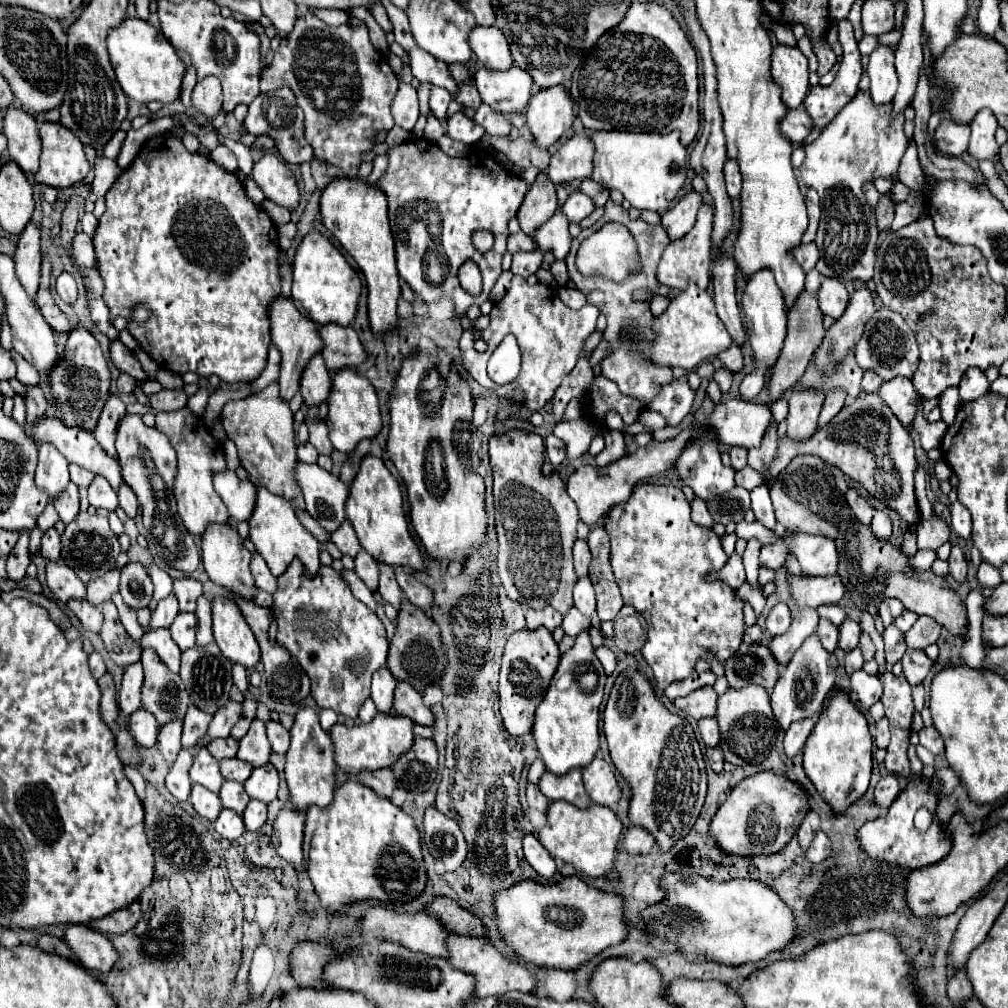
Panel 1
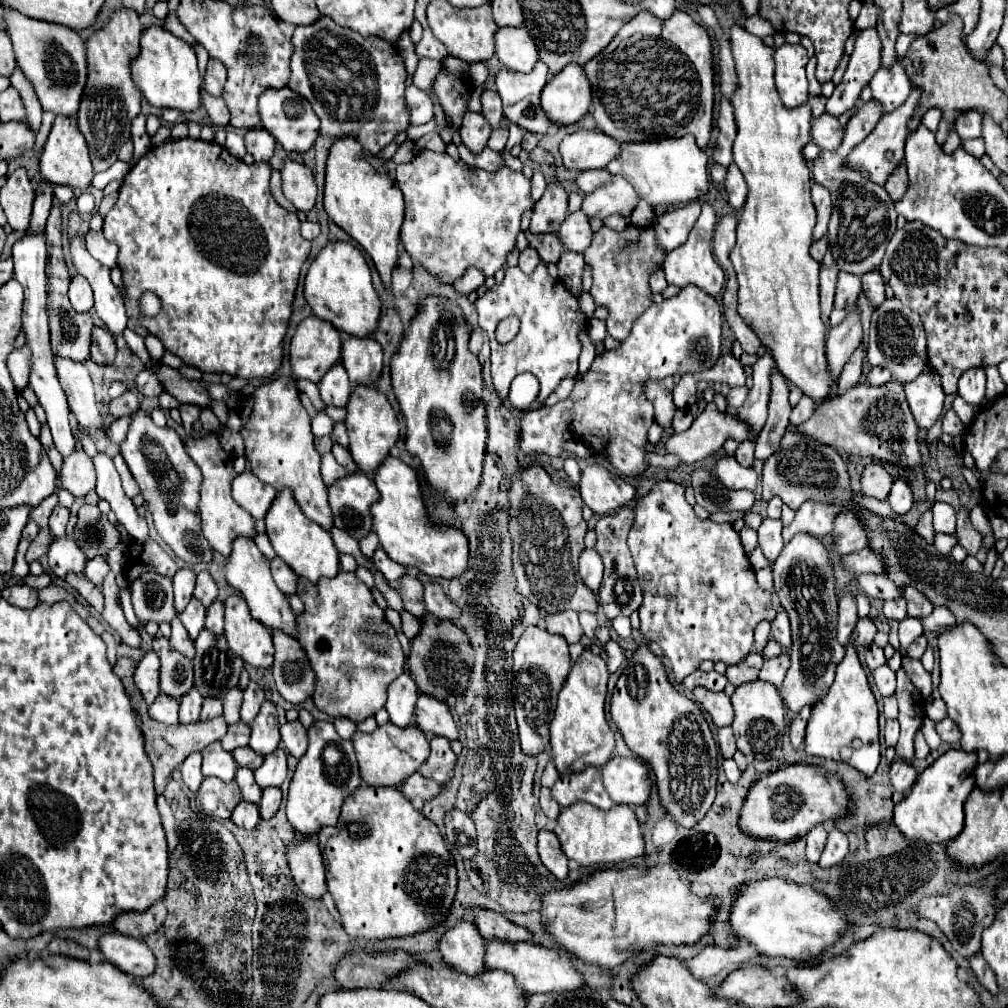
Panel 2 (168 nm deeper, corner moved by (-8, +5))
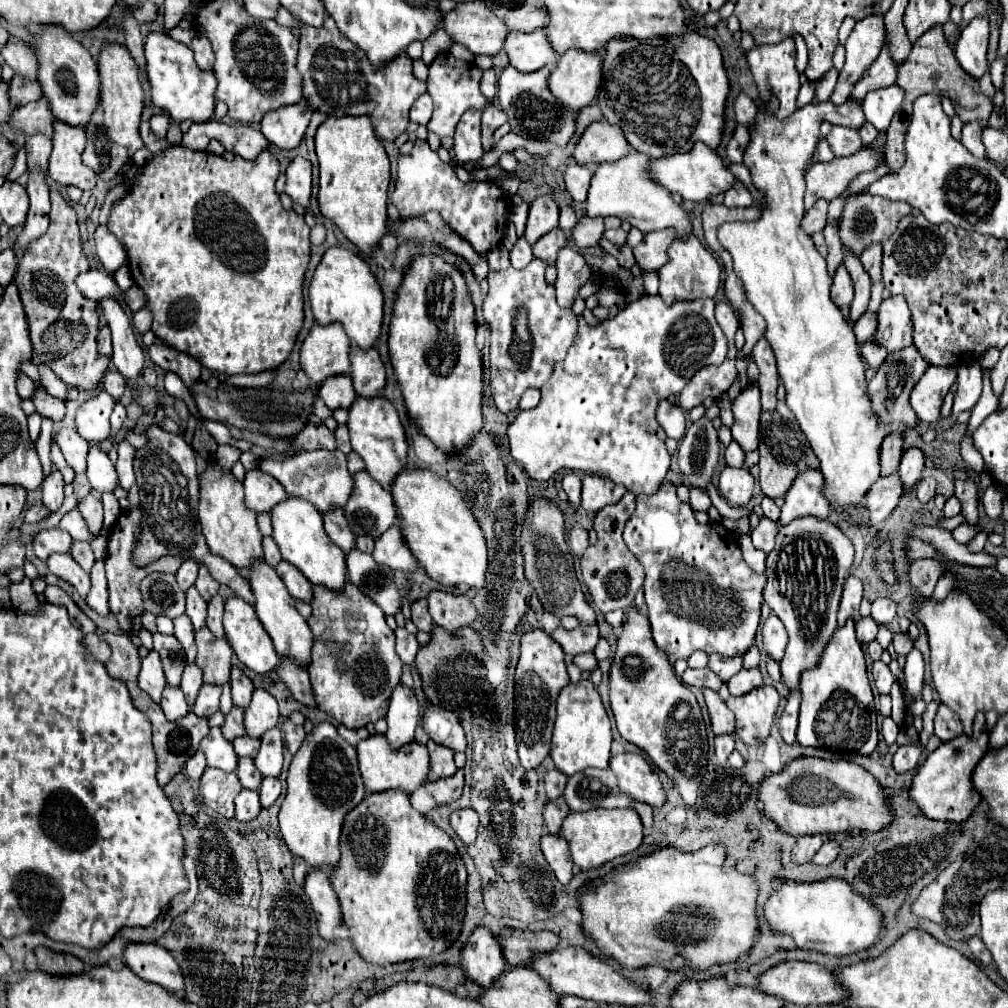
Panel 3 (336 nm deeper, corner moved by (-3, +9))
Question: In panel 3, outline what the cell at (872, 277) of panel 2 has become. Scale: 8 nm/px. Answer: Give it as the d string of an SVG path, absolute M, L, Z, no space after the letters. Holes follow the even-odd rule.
M880 244L868 246L860 254L860 264L864 266L864 270L868 272L872 282L880 282L882 280L882 274L880 274L880 270L882 270L882 246Z

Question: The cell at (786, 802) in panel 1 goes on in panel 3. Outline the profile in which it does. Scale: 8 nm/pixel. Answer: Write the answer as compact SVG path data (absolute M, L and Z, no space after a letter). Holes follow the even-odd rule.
M796 758L784 766L782 772L764 778L758 788L758 802L762 804L762 814L770 818L782 832L790 836L804 834L836 834L836 832L852 832L852 830L870 830L878 832L888 824L888 806L886 796L880 784L858 764L848 760L822 760L822 758Z

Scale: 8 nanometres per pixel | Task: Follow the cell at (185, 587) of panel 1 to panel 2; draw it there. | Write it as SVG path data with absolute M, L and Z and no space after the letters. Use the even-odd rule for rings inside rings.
M199 572L197 574L197 586L195 586L195 594L197 600L203 602L203 606L211 606L211 602L217 598L217 584L213 582L209 572Z

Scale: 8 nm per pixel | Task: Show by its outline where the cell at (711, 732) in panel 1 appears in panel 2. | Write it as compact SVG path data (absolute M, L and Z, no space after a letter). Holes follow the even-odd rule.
M725 726L717 732L717 740L719 740L719 748L721 748L721 754L723 758L733 758L735 754L735 738L733 738L733 730L731 726Z

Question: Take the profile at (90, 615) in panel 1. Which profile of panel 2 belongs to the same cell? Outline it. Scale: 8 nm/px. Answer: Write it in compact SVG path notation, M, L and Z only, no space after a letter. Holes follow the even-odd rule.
M67 574L65 576L65 582L69 586L73 586L97 612L103 610L103 594L101 594L101 588L95 586L93 582L89 582L83 574Z

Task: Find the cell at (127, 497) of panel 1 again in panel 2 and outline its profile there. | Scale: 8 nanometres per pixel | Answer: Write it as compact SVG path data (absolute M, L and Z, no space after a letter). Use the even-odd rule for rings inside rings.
M117 454L117 456L113 458L113 462L115 462L115 466L117 466L117 472L121 474L121 482L123 482L125 494L127 494L129 498L137 496L137 494L139 494L139 486L137 486L137 482L135 482L135 478L131 476L131 472L129 472L129 468L127 468L127 464L125 464L125 460L123 460L123 456Z

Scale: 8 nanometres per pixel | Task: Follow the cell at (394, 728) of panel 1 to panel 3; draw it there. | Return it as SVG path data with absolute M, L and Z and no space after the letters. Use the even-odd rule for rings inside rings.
M372 734L358 742L358 766L362 772L362 780L366 790L370 792L384 792L390 788L400 788L402 792L414 792L428 774L428 750L424 744L410 742L410 746L402 746L400 750L392 750L388 738L384 734Z

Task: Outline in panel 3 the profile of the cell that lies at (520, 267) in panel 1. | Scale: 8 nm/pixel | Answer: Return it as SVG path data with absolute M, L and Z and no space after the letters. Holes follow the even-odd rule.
M518 238L518 242L514 244L514 248L512 248L512 252L510 252L510 260L512 260L512 266L516 268L516 270L522 270L522 268L526 268L530 262L532 262L532 248L530 248L530 244L524 240L524 238Z

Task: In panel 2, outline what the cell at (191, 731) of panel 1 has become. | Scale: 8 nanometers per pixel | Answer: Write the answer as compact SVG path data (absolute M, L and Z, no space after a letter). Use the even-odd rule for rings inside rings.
M205 698L203 708L201 708L201 720L211 720L223 714L223 704L221 698Z

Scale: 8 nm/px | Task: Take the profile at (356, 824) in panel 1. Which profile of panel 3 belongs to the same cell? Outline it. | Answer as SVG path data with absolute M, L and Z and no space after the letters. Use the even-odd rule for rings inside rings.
M402 790L384 794L366 794L360 806L344 816L340 836L342 858L330 874L338 894L342 920L350 930L356 952L370 964L390 964L416 958L428 958L448 948L460 934L466 908L466 868L452 838L434 822L428 822L410 806Z

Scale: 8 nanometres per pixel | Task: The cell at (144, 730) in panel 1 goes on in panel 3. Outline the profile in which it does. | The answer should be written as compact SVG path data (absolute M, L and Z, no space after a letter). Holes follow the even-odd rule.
M166 686L164 694L162 694L160 706L162 706L162 710L164 710L164 714L166 714L166 718L170 722L174 722L174 720L178 720L178 718L182 718L184 714L190 712L190 708L188 708L188 704L186 704L184 694L182 694L180 688Z

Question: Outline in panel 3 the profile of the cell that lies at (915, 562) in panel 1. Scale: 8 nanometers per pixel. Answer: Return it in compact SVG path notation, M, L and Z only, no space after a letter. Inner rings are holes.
M960 524L956 530L952 530L952 536L954 536L956 542L966 544L966 542L970 542L980 530L982 530L980 524L976 524L976 528L970 528L970 526L966 526L966 524Z

